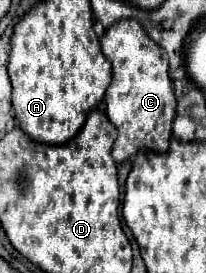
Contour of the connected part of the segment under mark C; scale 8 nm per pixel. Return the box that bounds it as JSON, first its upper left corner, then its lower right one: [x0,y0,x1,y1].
[100,19,176,163]

